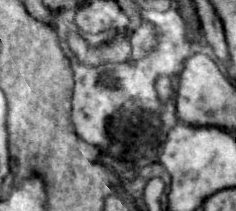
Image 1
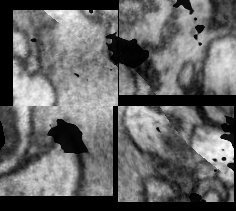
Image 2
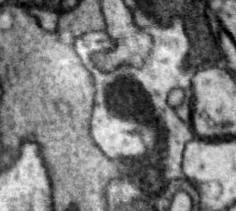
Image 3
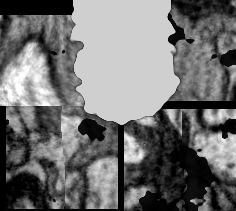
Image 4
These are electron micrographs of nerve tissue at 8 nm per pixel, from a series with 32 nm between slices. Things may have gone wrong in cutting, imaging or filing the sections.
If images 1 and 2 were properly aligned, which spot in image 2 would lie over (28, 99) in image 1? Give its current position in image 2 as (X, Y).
(76, 93)

